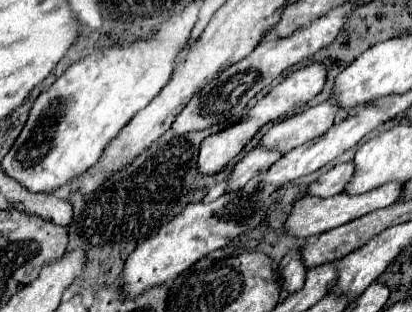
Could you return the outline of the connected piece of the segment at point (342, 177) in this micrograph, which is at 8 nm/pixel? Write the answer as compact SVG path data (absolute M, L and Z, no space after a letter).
M340 163L336 167L332 167L330 171L326 171L324 175L320 175L318 181L310 183L306 187L306 195L314 195L314 197L332 197L342 193L344 185L348 183L348 179L354 173L354 163Z

